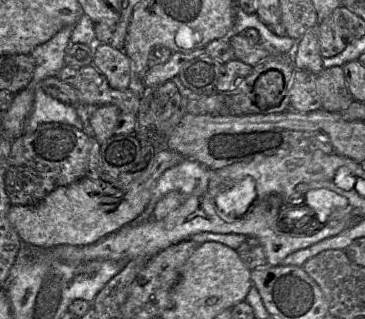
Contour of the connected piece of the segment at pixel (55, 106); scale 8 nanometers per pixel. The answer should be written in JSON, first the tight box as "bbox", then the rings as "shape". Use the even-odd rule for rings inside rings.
{"bbox":[25,78,83,132],"shape":[[[32,78],[26,88],[34,91],[32,110],[25,122],[25,132],[34,132],[39,126],[47,123],[59,123],[83,130],[83,123],[76,113],[75,106],[66,105],[48,95],[41,87],[41,83]]]}

